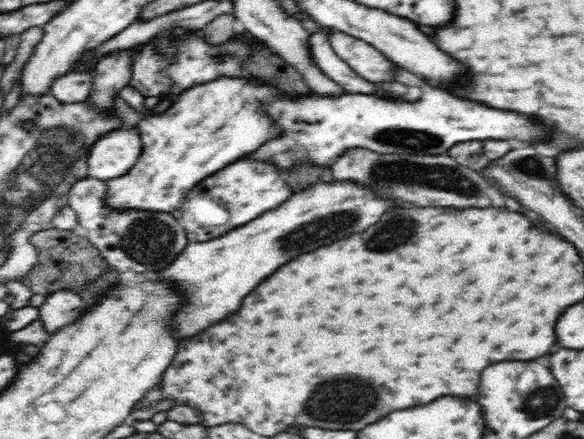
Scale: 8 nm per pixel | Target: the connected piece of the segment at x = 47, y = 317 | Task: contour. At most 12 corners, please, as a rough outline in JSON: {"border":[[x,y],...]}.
{"border":[[60,288],[39,306],[50,335],[74,323],[84,308],[78,293]]}

